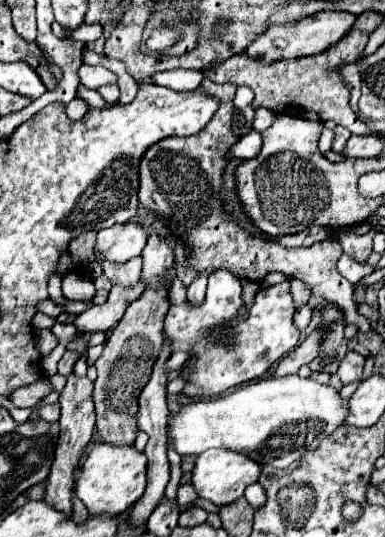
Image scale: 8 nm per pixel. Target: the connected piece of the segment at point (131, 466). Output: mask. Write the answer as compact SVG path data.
M99 443L85 455L81 465L81 479L77 481L77 497L85 503L89 513L119 515L127 511L145 491L147 455L135 445Z

